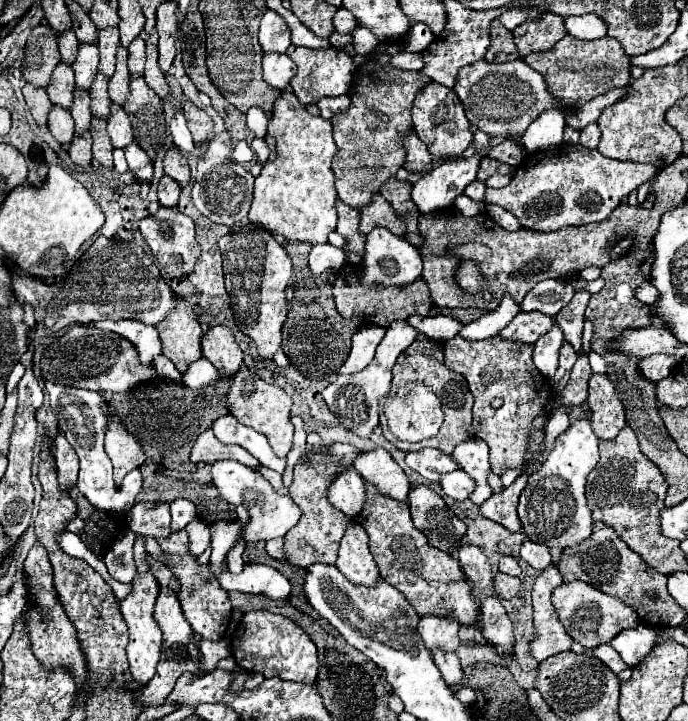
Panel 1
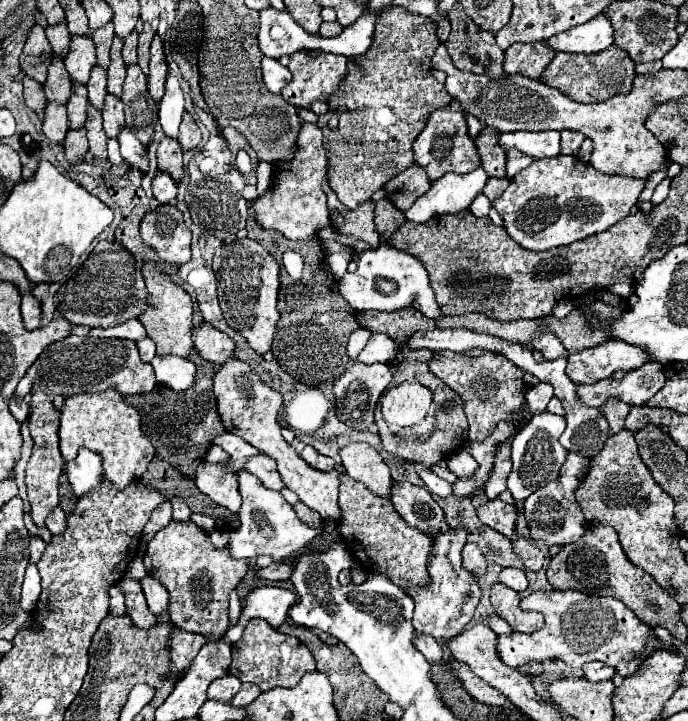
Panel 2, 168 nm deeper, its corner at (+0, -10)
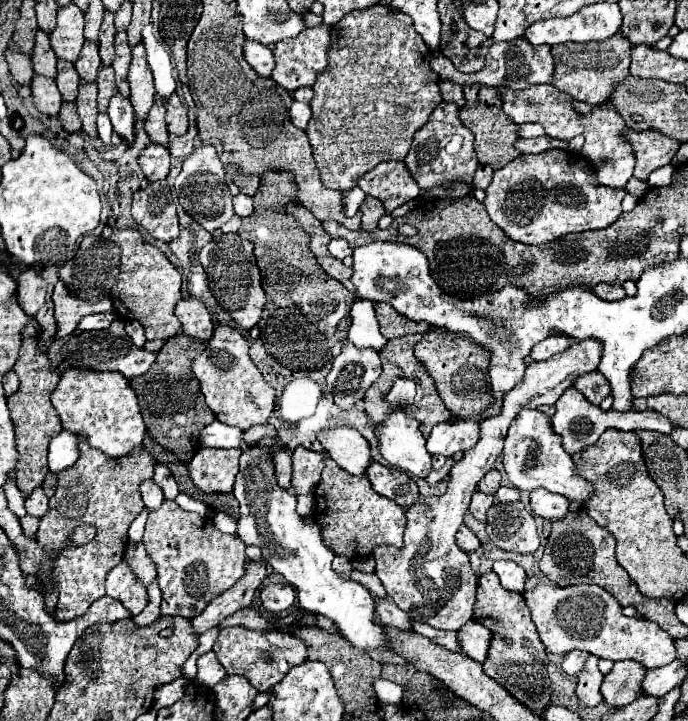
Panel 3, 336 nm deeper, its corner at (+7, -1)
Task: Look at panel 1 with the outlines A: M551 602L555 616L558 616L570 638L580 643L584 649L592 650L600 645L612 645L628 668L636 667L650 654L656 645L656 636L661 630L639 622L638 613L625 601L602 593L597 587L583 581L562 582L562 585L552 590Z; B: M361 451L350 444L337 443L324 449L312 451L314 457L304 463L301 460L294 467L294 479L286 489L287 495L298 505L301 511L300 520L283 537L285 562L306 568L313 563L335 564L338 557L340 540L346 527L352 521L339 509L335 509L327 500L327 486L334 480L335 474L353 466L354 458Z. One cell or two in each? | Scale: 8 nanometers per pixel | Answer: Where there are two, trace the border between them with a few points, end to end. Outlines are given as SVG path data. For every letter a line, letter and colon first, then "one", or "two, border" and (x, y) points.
A: two, border (639, 623), (622, 630), (610, 643)
B: one

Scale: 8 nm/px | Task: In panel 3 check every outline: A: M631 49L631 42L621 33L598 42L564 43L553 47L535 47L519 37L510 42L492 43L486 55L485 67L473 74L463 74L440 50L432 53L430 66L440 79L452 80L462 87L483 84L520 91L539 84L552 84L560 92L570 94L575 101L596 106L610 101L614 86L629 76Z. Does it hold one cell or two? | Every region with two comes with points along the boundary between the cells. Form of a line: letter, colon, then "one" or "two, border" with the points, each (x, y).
A: two, border (551, 46), (550, 53), (554, 63), (552, 83)

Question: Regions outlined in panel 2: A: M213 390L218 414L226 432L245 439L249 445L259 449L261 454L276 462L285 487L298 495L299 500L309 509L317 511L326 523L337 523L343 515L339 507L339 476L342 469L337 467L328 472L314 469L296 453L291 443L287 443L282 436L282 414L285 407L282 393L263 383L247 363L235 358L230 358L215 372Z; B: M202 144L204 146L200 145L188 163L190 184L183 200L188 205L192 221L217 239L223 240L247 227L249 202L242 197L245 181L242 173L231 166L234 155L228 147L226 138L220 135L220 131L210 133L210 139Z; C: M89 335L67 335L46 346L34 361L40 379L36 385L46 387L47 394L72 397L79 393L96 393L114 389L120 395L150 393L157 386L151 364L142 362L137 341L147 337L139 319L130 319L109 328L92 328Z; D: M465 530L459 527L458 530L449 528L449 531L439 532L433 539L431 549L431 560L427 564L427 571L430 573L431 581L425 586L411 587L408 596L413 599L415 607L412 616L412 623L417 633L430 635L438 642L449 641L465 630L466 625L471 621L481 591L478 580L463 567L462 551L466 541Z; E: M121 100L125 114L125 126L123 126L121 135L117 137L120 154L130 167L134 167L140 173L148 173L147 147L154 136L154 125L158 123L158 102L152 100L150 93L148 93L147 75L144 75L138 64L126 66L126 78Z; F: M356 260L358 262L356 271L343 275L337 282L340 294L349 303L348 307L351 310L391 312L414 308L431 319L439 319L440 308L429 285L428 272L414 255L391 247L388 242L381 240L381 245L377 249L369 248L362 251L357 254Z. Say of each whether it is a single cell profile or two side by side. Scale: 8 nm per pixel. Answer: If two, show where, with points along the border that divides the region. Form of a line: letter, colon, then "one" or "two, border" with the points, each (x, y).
A: one
B: one
C: two, border (89, 335), (123, 337), (136, 342)
D: one
E: two, border (125, 126), (136, 137), (146, 148)
F: one

